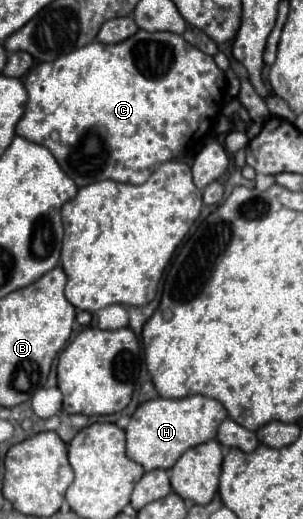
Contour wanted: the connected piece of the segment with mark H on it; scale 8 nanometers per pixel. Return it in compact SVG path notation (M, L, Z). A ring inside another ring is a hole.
M191 395L183 399L151 399L133 413L127 425L127 455L143 465L145 471L171 469L175 461L189 449L217 437L217 427L227 417L225 407L215 399L203 395Z

